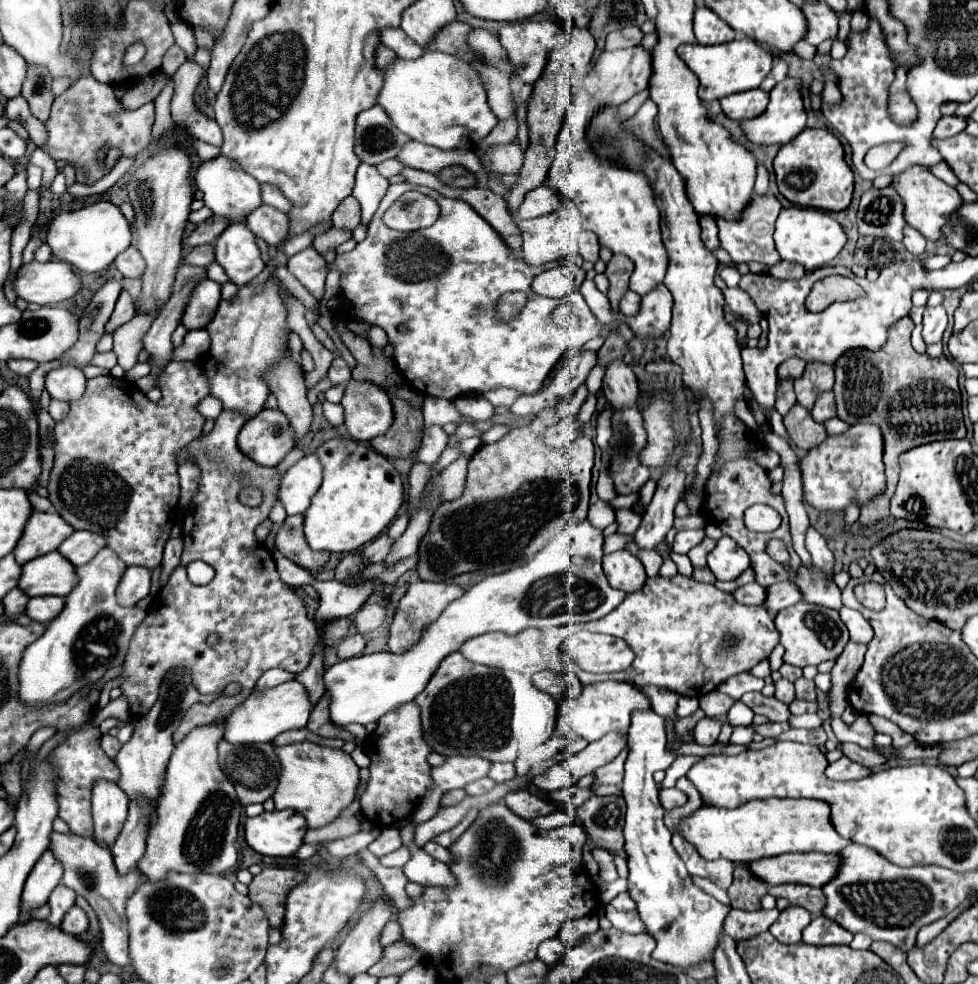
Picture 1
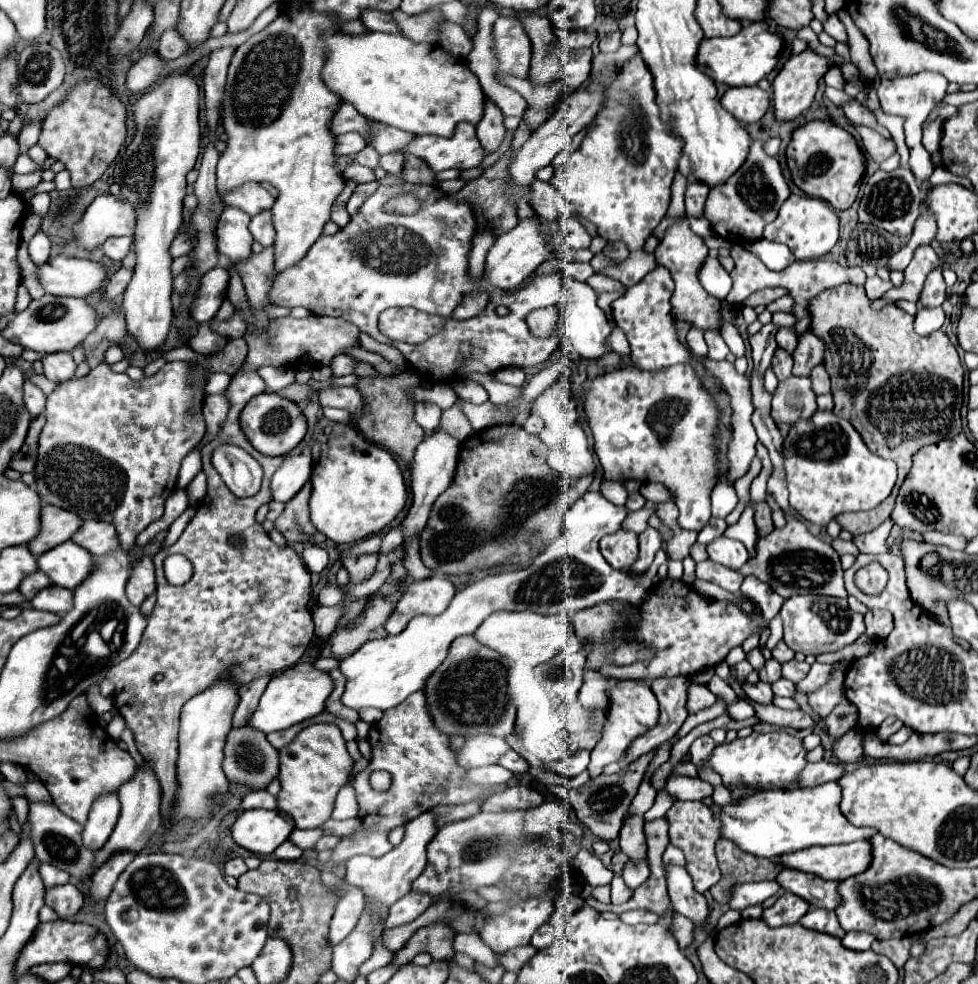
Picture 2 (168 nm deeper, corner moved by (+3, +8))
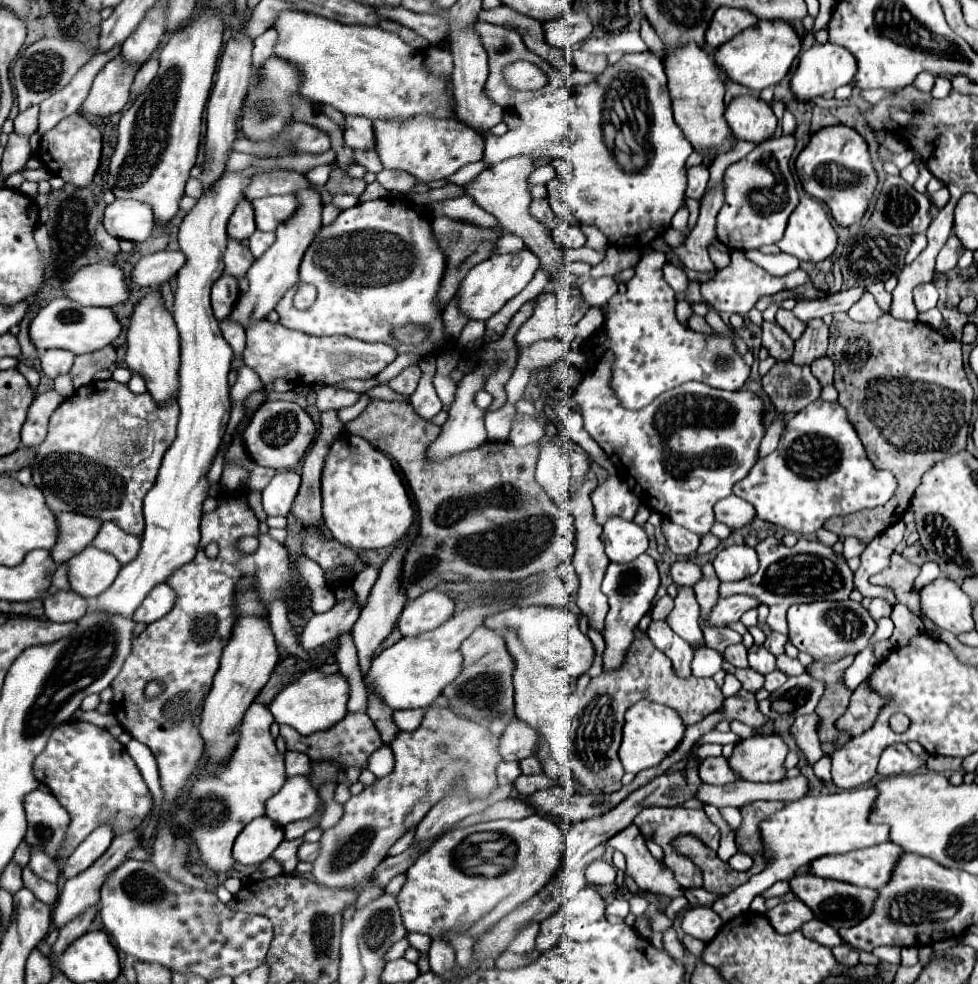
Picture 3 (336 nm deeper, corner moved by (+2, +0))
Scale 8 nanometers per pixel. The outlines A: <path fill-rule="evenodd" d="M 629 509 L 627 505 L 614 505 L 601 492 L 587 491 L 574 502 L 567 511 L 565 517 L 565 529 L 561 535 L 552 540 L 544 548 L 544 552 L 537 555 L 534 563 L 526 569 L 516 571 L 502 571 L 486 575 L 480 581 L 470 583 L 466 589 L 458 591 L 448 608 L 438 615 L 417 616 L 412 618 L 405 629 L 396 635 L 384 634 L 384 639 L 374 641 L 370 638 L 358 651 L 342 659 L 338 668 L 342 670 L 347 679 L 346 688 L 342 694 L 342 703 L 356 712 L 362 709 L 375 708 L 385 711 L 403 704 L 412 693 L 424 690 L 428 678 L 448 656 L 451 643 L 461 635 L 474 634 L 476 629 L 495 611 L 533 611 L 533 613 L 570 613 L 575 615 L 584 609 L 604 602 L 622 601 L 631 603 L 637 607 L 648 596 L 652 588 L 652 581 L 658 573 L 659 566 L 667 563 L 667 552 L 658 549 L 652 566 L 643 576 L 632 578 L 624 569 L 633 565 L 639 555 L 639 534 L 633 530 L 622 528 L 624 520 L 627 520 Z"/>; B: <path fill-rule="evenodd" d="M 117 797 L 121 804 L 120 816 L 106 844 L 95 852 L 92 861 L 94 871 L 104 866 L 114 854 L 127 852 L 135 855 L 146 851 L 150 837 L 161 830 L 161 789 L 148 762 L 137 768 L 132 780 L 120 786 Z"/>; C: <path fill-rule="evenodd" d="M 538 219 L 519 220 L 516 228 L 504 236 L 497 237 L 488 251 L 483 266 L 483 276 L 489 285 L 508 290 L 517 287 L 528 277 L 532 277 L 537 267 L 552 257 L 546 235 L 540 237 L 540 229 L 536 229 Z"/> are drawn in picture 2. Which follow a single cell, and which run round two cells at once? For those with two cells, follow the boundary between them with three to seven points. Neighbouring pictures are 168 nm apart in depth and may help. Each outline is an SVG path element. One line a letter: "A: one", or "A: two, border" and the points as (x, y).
A: two, border (621, 528), (606, 534), (599, 541), (598, 548), (610, 565), (623, 570)
B: one
C: one

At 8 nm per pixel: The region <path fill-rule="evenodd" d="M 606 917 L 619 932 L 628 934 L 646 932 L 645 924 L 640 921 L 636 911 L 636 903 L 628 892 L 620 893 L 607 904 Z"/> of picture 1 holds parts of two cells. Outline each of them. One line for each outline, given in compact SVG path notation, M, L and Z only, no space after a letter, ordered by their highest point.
M628 892L620 893L617 897L614 897L610 902L610 905L618 911L634 911L636 910L636 903L633 901L631 895Z
M607 904L606 917L611 921L612 926L622 933L639 934L646 932L646 927L640 921L638 911L618 911Z

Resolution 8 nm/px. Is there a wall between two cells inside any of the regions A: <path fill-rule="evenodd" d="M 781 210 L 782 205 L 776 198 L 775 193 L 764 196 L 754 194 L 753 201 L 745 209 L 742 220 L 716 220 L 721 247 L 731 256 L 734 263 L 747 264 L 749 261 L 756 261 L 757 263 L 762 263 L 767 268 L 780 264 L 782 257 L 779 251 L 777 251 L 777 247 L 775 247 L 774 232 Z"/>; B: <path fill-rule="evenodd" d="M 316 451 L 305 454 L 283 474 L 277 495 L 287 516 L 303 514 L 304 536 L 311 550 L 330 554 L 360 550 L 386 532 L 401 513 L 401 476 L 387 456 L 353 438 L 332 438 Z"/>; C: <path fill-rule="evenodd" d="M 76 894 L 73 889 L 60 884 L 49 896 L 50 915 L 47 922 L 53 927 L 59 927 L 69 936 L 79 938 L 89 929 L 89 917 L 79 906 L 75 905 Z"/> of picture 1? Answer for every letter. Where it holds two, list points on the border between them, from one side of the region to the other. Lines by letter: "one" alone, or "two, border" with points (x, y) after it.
A: one
B: two, border (316, 453), (322, 465), (322, 481), (302, 513)
C: two, border (74, 904), (65, 913), (60, 927)

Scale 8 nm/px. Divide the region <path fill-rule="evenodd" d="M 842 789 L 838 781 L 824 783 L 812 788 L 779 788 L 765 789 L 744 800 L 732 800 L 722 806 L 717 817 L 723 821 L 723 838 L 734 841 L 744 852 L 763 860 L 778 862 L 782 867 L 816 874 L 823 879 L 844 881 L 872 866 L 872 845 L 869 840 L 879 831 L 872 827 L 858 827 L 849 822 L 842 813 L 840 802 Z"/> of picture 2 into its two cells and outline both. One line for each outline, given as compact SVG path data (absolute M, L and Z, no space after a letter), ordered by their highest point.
M838 781L812 788L765 789L744 800L732 800L722 806L717 817L723 821L723 838L734 841L744 852L763 860L787 856L812 846L846 844L869 840L879 831L872 827L858 827L842 813L842 789Z
M870 840L846 844L812 846L801 851L775 858L782 867L816 874L823 879L844 881L872 866L872 845Z

